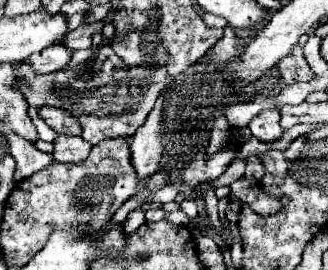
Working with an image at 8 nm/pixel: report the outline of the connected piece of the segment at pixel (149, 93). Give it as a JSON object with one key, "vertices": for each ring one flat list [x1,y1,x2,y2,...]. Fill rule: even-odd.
{"vertices":[[103,46,95,58,95,62,99,62,99,70,91,80,81,82,77,78,79,70,61,70,61,72,53,72,53,74,35,74,33,68,29,68,25,62,17,68,19,76,17,78,17,86,21,88,21,92,25,94,29,106,55,106,55,108,63,108,69,114,73,114,81,126,83,126,83,134,81,138,85,138,89,144,97,144,109,138,127,138,131,134,137,132,137,128,145,122,149,110,153,110,155,100,159,98,159,94,165,90,165,86,169,86,171,78,165,72,135,72,135,68,125,66,125,62,121,62,121,58,117,58,117,54,111,50,111,46]]}

